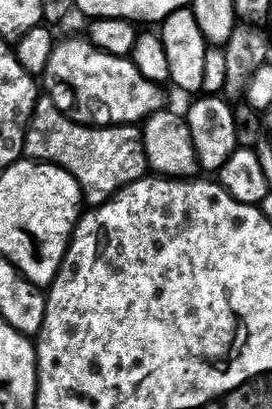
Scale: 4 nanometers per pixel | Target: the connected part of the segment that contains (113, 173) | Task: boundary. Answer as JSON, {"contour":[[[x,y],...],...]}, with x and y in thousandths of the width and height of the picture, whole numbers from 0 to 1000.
{"contour":[[[154,240],[110,296],[103,372],[121,389],[162,391],[176,401],[224,401],[327,467],[335,460],[364,469],[375,484],[404,484],[540,428],[551,389],[537,381],[522,325],[526,315],[507,308],[364,313],[316,298],[283,303],[228,284],[224,269],[191,247]]]}

